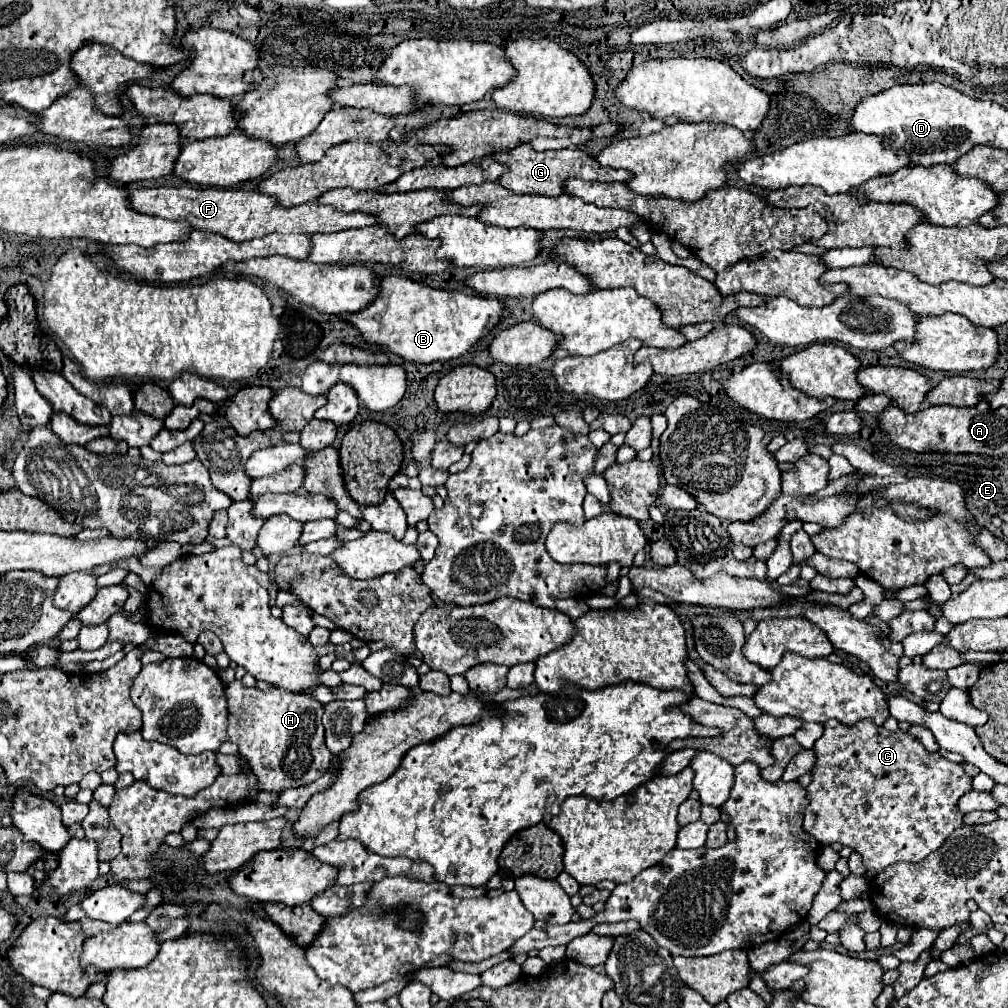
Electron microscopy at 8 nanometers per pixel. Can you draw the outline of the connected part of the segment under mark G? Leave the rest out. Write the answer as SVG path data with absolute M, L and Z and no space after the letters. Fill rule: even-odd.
M521 144L513 152L501 156L501 162L509 166L509 172L501 176L501 184L515 194L561 196L563 194L563 182L567 178L581 178L581 180L593 180L593 182L629 182L633 178L633 174L627 170L603 168L595 156L591 156L579 148L537 152L531 148L531 144Z

